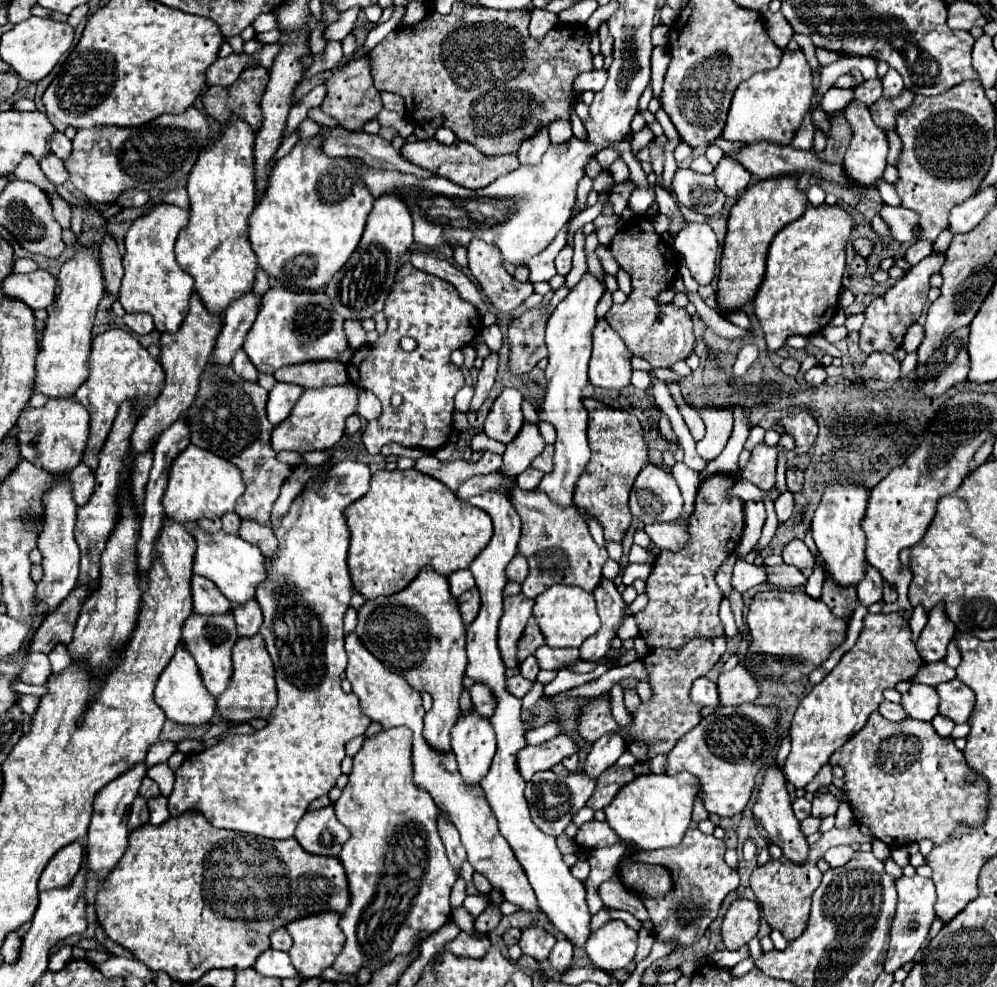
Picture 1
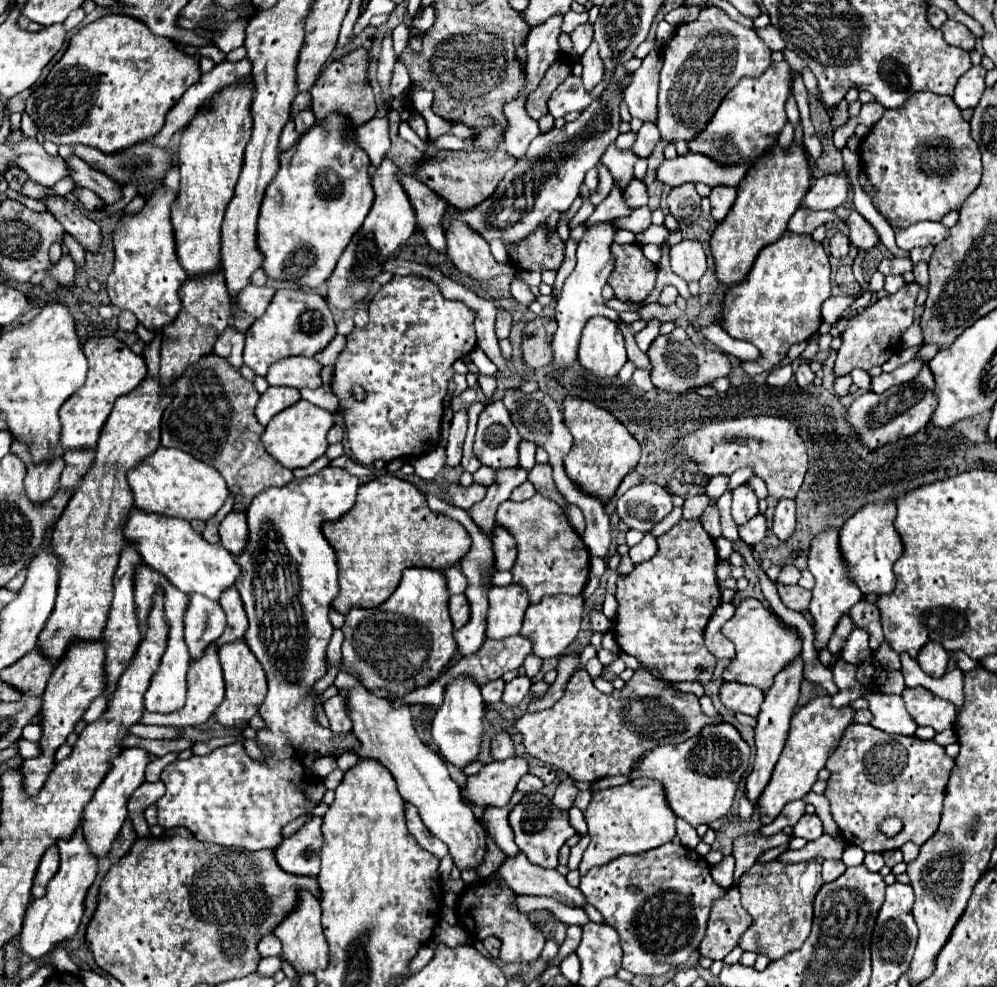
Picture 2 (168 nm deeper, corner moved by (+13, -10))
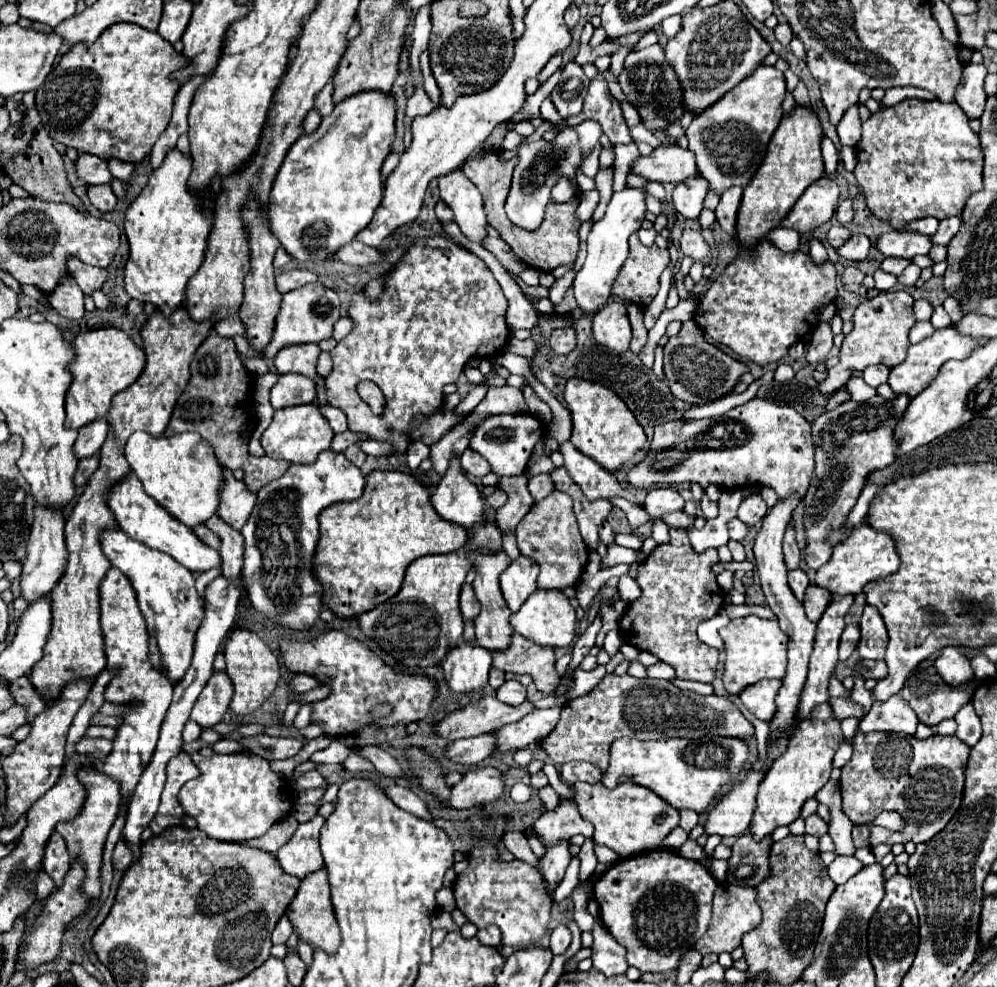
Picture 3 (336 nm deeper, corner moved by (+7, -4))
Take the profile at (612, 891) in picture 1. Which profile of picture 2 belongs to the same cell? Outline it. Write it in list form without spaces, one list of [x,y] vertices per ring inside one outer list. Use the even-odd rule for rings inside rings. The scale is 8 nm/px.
[[[523,853],[517,857],[509,857],[503,865],[495,871],[503,877],[507,887],[513,887],[513,893],[527,893],[527,895],[545,895],[557,899],[569,907],[585,907],[587,899],[581,889],[571,887],[563,875],[555,869],[543,869],[529,863]]]

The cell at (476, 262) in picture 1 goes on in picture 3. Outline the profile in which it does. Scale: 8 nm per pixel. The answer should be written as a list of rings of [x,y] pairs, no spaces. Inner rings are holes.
[[[457,169],[455,173],[447,173],[437,181],[439,181],[441,199],[455,213],[455,223],[461,227],[467,239],[481,243],[481,239],[487,237],[485,231],[487,219],[479,189],[465,177],[461,169]]]

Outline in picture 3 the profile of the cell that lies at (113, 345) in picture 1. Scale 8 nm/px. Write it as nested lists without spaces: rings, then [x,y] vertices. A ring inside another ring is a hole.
[[[103,327],[77,335],[73,341],[73,351],[75,359],[69,363],[73,383],[67,389],[65,397],[65,425],[71,429],[81,429],[89,421],[105,417],[109,413],[111,397],[127,389],[141,375],[145,365],[145,353],[135,347],[125,331],[115,327]]]

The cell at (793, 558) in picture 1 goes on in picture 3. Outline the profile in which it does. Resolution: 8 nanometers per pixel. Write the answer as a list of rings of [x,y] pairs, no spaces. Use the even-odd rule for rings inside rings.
[[[795,569],[795,571],[789,571],[789,587],[793,591],[793,595],[803,603],[803,595],[805,595],[805,589],[809,587],[809,579],[807,575],[801,571],[801,569]]]

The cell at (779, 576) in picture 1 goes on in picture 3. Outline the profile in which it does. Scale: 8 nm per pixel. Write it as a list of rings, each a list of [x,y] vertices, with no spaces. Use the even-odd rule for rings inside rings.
[[[811,585],[807,589],[807,593],[805,593],[805,603],[803,603],[807,617],[817,623],[821,619],[823,611],[827,609],[829,601],[831,601],[831,593],[827,593],[825,589],[819,589],[819,587]]]

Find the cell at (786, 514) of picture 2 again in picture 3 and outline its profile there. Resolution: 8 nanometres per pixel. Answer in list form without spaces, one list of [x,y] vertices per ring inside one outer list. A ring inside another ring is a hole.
[[[789,525],[787,531],[785,531],[785,539],[783,539],[783,559],[785,559],[785,567],[789,571],[793,571],[793,569],[799,567],[801,551],[799,551],[799,547],[795,543],[795,529],[793,529],[793,525]]]

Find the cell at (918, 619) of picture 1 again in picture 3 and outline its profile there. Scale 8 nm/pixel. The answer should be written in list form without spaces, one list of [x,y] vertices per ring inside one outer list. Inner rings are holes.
[[[967,703],[957,715],[955,715],[955,721],[957,721],[957,737],[961,741],[965,741],[969,747],[973,747],[979,739],[981,739],[981,721],[979,717],[975,715],[975,709],[971,703]]]

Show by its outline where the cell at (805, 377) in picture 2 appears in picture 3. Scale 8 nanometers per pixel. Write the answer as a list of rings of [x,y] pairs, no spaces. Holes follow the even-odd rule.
[[[819,323],[813,331],[813,337],[807,345],[807,361],[811,365],[825,361],[827,353],[833,347],[833,333],[831,333],[831,325],[829,323]]]

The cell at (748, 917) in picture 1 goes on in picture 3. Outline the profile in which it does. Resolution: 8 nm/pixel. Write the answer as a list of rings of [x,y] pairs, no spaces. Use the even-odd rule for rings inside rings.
[[[727,883],[717,885],[715,897],[713,897],[711,923],[709,923],[705,935],[697,941],[695,947],[703,955],[709,955],[709,953],[717,953],[719,955],[721,951],[731,953],[735,947],[739,947],[741,945],[741,937],[761,923],[761,909],[759,909],[755,897],[757,897],[757,891],[751,889],[751,887],[735,887],[735,885],[727,885]]]

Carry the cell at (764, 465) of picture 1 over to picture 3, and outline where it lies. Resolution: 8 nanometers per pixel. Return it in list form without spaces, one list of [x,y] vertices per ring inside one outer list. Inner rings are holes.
[[[751,495],[749,499],[745,499],[737,511],[737,519],[741,519],[745,525],[753,527],[755,523],[759,523],[767,513],[767,505],[761,499],[761,495]]]

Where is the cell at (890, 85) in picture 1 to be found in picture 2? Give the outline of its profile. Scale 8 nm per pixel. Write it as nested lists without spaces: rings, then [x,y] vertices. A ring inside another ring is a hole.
[[[871,101],[871,103],[865,103],[861,107],[861,113],[857,115],[857,121],[865,127],[873,127],[881,119],[883,113],[885,113],[885,107],[879,101]]]

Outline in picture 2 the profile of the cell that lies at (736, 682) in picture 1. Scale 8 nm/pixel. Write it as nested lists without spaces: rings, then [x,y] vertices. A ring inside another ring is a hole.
[[[723,681],[719,689],[719,701],[735,713],[745,713],[757,717],[759,705],[763,703],[763,691],[751,685],[741,685],[733,681]]]

